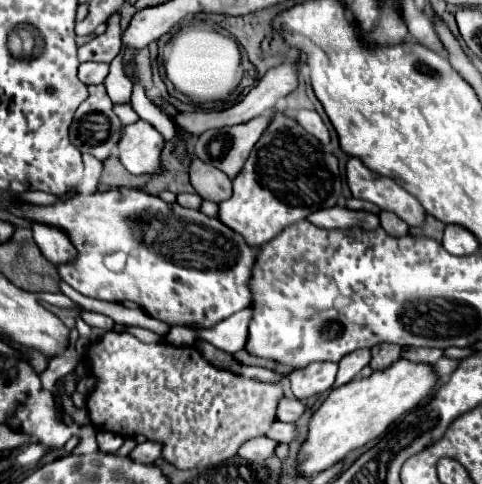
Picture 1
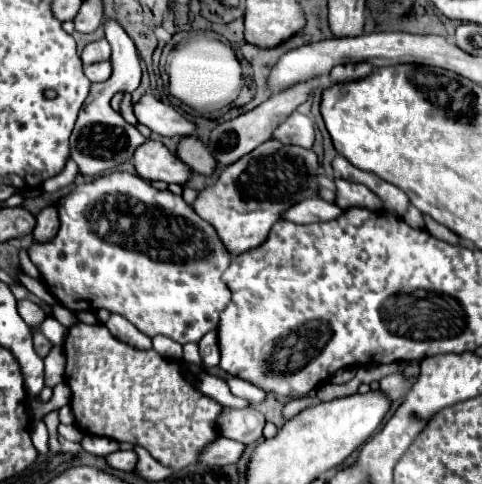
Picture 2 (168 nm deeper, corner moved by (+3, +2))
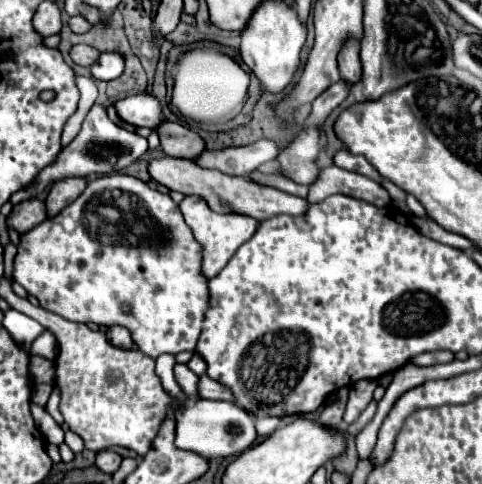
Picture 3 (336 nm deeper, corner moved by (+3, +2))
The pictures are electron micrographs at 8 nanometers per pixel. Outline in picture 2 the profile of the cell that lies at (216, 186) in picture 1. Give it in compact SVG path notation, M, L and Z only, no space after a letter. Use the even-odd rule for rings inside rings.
M188 135L182 137L178 147L176 147L176 155L190 165L196 173L200 175L212 175L214 167L216 167L216 159L212 157L212 153L208 151L208 147L196 137L196 135Z

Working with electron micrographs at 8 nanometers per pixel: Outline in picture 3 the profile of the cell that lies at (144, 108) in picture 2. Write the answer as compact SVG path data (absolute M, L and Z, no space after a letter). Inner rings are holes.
M150 93L128 95L126 99L116 101L116 111L126 123L136 125L136 127L156 129L156 125L164 121L160 101Z

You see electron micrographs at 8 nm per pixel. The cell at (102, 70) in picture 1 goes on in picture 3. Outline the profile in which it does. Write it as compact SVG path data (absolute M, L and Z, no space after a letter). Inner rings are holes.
M102 53L98 61L90 67L94 79L100 81L112 81L122 75L124 71L124 59L118 53Z

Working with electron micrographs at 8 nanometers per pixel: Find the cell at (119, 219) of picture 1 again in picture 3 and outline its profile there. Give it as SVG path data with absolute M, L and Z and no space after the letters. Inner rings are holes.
M114 173L114 175L104 175L98 177L94 181L86 183L86 189L82 191L82 195L70 203L66 209L62 209L56 217L46 219L44 223L40 223L38 227L34 227L32 231L20 235L20 245L18 245L18 255L14 259L14 281L18 281L30 295L38 297L40 307L62 315L64 319L70 321L78 321L78 323L96 323L96 325L104 325L104 327L112 327L112 325L122 325L126 329L130 329L134 343L138 345L138 349L150 357L158 357L162 353L180 353L180 351L194 351L198 337L202 333L202 325L206 319L206 309L208 309L208 277L202 275L202 245L198 245L198 241L194 239L192 229L186 225L182 213L178 213L178 205L170 199L170 195L160 193L156 189L150 189L144 181L130 177L130 175L122 175L122 173ZM128 303L130 311L126 313L122 309L122 305Z

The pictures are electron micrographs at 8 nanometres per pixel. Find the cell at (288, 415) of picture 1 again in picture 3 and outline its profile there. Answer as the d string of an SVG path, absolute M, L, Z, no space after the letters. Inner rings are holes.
M202 375L200 383L198 383L198 393L204 399L220 399L220 401L234 401L234 393L230 393L230 389L226 389L222 383Z

